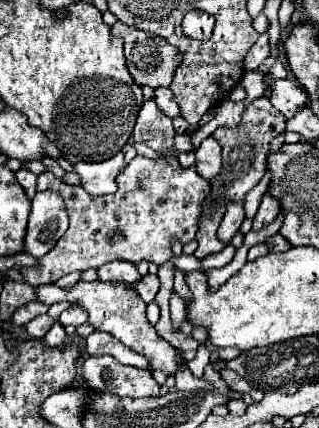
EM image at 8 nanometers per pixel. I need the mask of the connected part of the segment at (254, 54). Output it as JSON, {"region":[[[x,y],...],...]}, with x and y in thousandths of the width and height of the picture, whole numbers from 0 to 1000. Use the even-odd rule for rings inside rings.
{"region":[[[831,75],[831,79],[812,84],[799,107],[781,117],[781,126],[768,136],[768,159],[774,164],[806,164],[837,131],[843,131],[843,79]]]}

